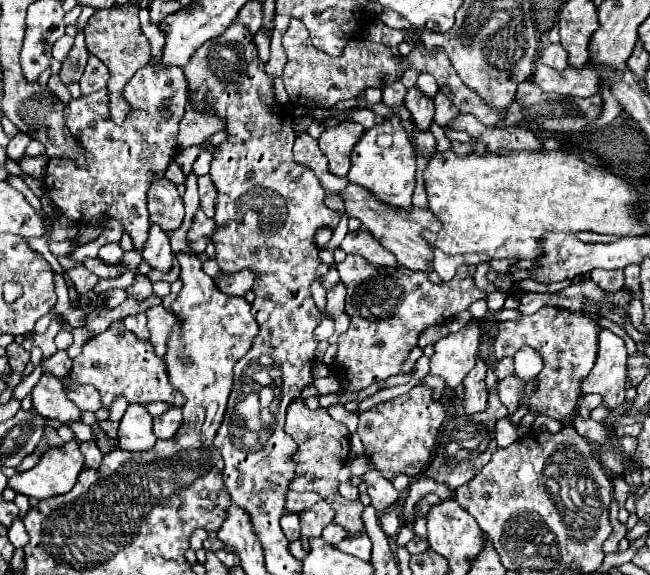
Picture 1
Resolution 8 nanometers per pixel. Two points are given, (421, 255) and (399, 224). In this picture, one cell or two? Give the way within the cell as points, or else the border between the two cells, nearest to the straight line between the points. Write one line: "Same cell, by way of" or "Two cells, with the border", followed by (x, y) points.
Same cell, by way of (406, 241)

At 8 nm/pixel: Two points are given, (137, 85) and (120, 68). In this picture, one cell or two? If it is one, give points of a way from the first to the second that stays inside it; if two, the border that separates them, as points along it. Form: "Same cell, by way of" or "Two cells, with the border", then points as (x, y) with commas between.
Two cells, with the border (124, 123), (129, 114), (130, 107), (126, 98), (122, 96), (123, 89), (126, 87), (127, 81), (139, 69), (150, 64)

